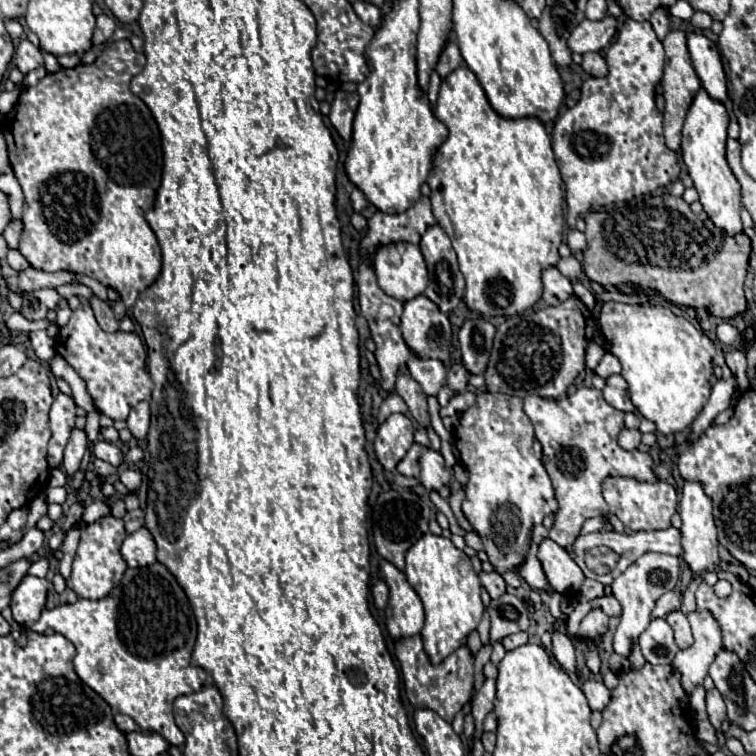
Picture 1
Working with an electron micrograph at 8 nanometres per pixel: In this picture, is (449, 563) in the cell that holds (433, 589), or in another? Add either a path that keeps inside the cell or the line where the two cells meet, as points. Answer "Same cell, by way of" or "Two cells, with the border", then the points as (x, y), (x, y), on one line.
Same cell, by way of (437, 577)

